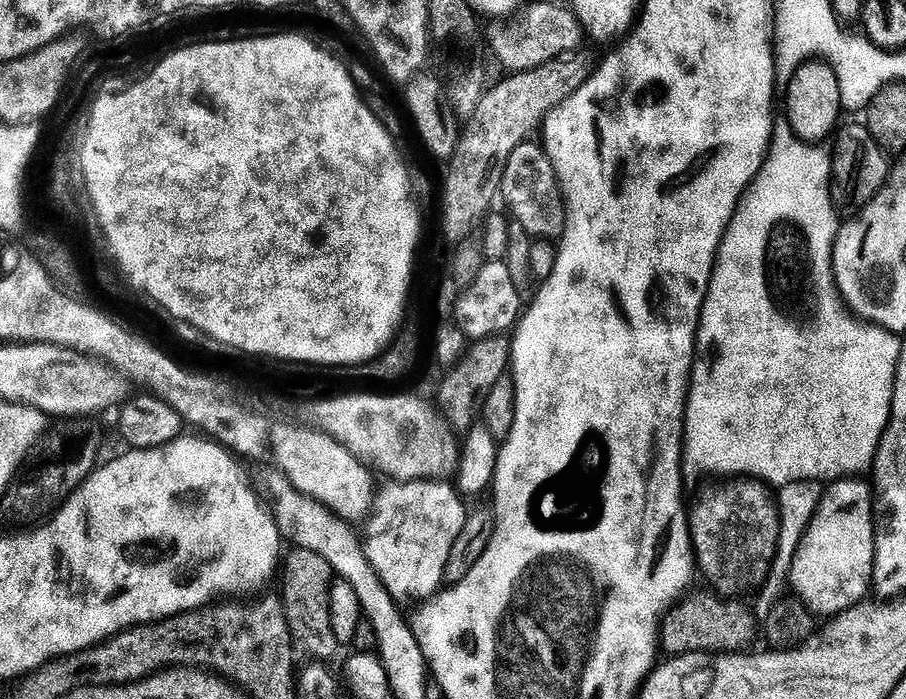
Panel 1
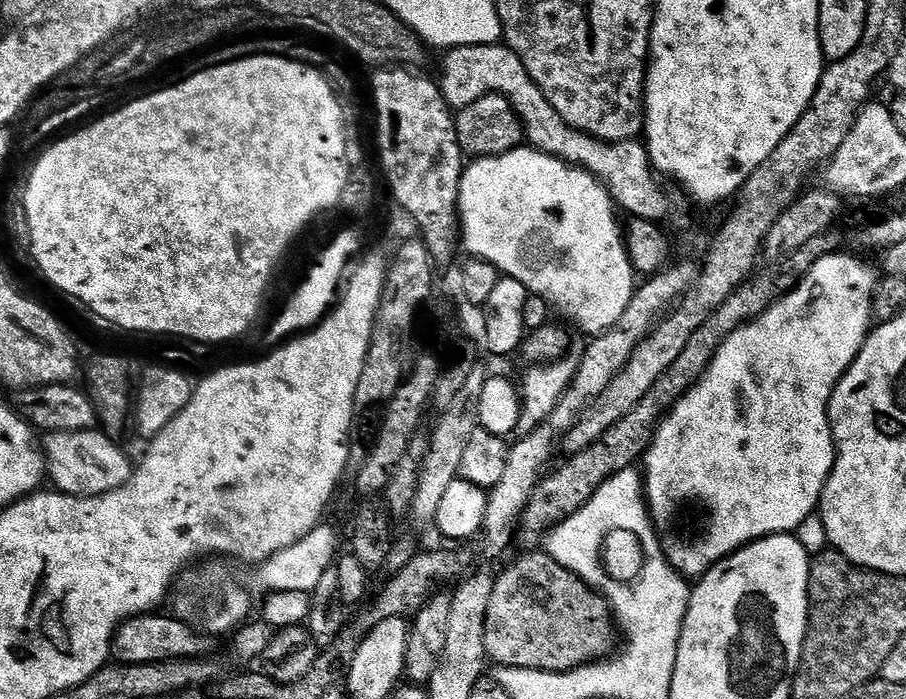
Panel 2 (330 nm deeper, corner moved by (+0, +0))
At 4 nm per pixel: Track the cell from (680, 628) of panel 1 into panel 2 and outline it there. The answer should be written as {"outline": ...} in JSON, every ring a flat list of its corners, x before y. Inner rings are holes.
{"outline":[[528,551,525,556,518,557,501,576,495,577,485,614,485,657,501,668,533,668,539,672,568,672,571,668,607,657,613,651,613,625,610,623,607,600,570,570,562,567,547,551]]}

